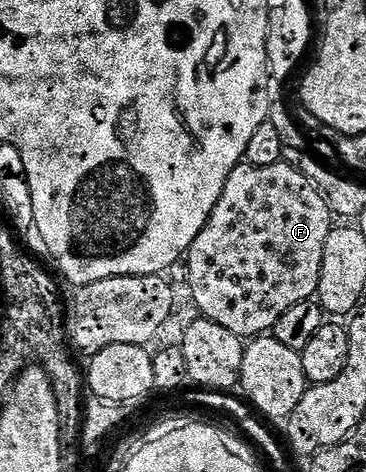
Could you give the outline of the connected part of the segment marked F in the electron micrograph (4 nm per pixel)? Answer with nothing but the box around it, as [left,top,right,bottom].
[187,164,335,339]

